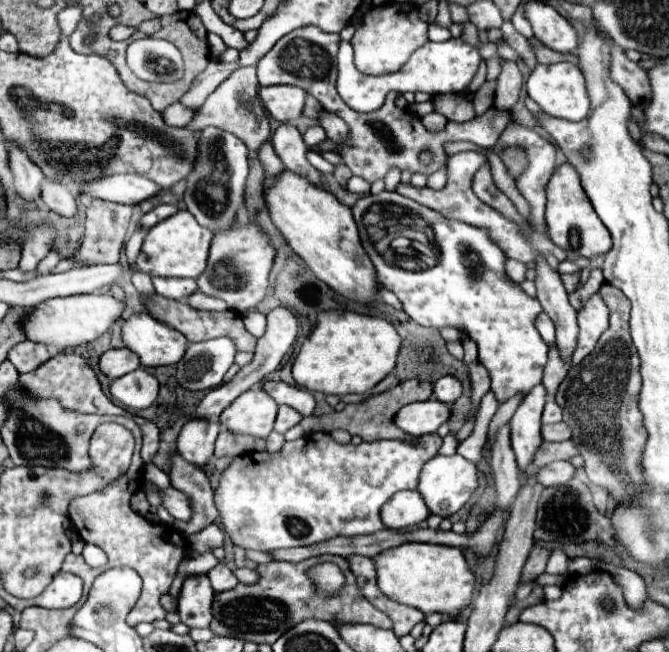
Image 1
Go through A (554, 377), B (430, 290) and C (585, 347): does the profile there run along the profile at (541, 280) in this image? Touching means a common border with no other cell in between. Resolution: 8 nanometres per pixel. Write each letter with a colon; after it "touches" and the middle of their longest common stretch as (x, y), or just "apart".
A: touches (560, 353)
B: touches (539, 303)
C: touches (576, 337)

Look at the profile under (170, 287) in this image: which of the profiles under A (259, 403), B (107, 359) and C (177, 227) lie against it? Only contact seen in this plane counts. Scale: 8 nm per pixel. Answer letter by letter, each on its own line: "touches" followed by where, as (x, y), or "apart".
A: apart
B: apart
C: touches (172, 277)

